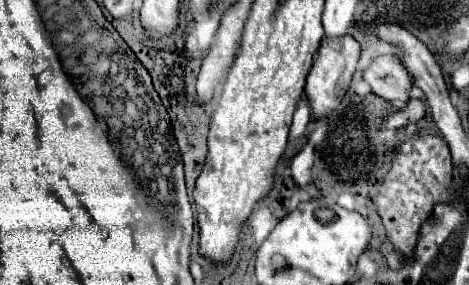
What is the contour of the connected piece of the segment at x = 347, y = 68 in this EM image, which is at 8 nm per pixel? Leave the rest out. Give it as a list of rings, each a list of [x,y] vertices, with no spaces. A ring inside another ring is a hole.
[[[344,35],[342,39],[326,39],[326,37],[322,39],[322,45],[316,53],[316,59],[306,79],[306,97],[310,101],[314,117],[324,117],[340,105],[352,79],[352,73],[356,71],[358,59],[360,59],[360,43],[354,37]]]

